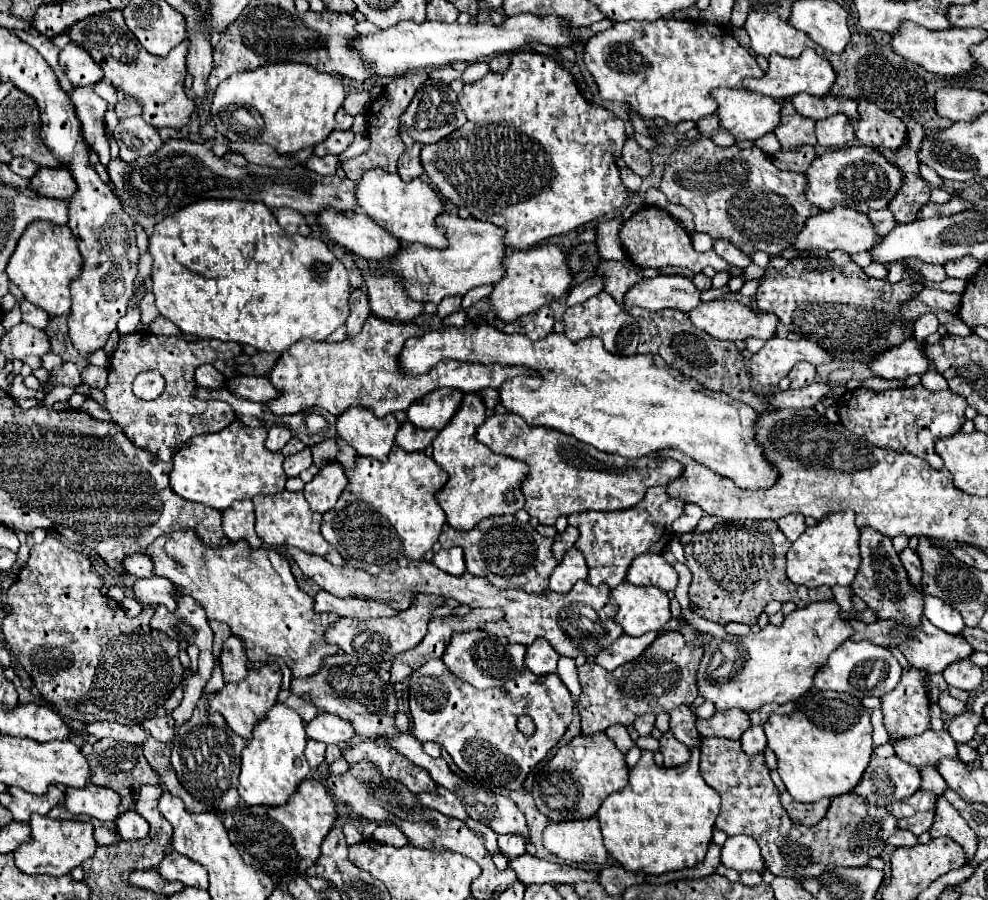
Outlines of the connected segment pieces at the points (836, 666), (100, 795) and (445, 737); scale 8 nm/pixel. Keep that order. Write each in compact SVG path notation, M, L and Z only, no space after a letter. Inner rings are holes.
M844 642L838 650L834 650L828 658L828 662L820 668L820 672L814 678L814 686L820 690L834 690L834 692L848 692L856 698L866 696L884 696L892 688L898 686L902 678L902 666L892 656L888 648L876 646L872 642Z
M88 786L84 790L66 790L66 808L72 814L86 814L102 822L116 822L120 814L120 796L102 786Z
M430 660L410 676L410 712L414 718L414 736L420 742L432 740L440 744L470 780L484 788L518 790L532 768L546 758L546 754L558 744L568 724L572 722L572 696L568 694L568 688L560 682L558 674L536 676L530 670L522 670L514 680L506 682L500 688L476 690L454 676L442 660ZM522 714L528 714L534 720L536 732L532 736L524 736L516 728L516 720Z

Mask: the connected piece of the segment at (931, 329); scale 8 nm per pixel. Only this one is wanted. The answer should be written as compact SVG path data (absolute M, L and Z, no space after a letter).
M924 314L914 324L914 336L916 340L924 340L928 334L934 334L938 330L938 318L934 314Z

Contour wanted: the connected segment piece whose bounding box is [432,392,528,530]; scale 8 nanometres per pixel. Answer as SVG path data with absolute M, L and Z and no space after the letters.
M464 394L462 408L452 422L440 430L432 442L434 460L448 474L446 486L436 494L438 504L446 512L448 524L456 530L472 530L482 518L496 514L516 514L524 506L522 482L528 478L528 466L516 458L500 456L476 440L476 428L486 420L486 406L480 394Z

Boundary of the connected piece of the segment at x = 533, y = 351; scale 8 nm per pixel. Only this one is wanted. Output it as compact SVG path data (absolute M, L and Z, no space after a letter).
M466 324L464 328L442 328L442 330L432 330L420 338L408 338L406 344L404 344L404 350L402 350L402 356L400 356L400 370L404 370L406 374L424 374L428 372L434 364L438 364L440 360L462 360L462 362L478 362L478 364L518 364L518 366L526 366L526 368L532 368L538 372L538 376L518 376L518 378L512 378L508 380L502 388L500 388L500 402L506 406L508 412L512 414L518 414L522 416L528 424L542 424L542 426L548 426L548 428L556 428L560 430L562 434L570 434L574 438L578 438L580 442L586 442L586 444L592 444L594 448L602 450L602 452L610 452L610 454L618 454L618 456L624 456L624 458L642 458L650 452L656 452L656 450L668 450L668 448L676 448L676 450L682 450L684 454L692 456L696 462L712 468L714 472L722 474L722 476L728 476L736 482L738 488L744 488L744 490L768 490L772 488L772 484L776 484L778 480L778 468L774 464L770 464L764 456L764 448L760 446L760 442L756 440L756 420L758 420L758 412L752 410L752 406L740 402L740 400L734 400L730 398L728 394L724 392L712 392L712 390L704 390L704 386L700 386L700 382L692 382L690 378L684 378L678 370L672 370L670 372L670 366L658 356L658 354L634 354L634 356L614 356L614 354L608 354L600 342L600 338L584 338L580 342L572 342L568 340L564 334L548 334L544 340L538 340L538 342L532 342L530 338L526 338L524 334L504 334L500 330L496 330L494 326L488 326L488 324L482 324L480 328L474 328L470 324Z

